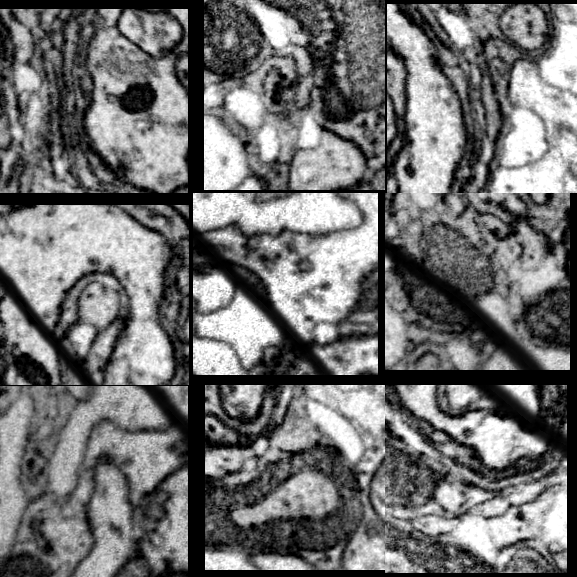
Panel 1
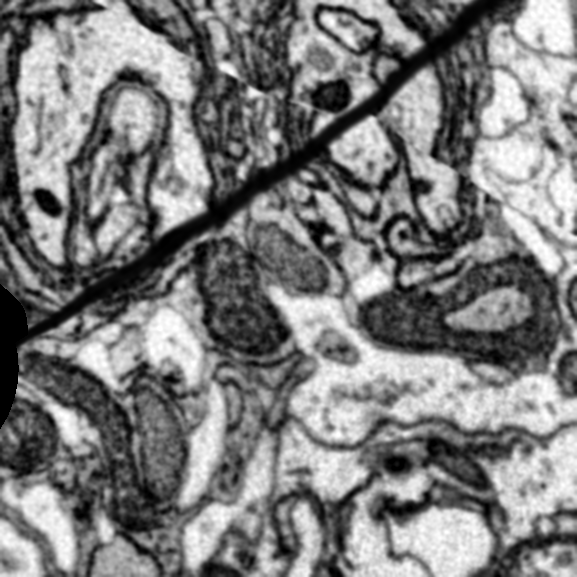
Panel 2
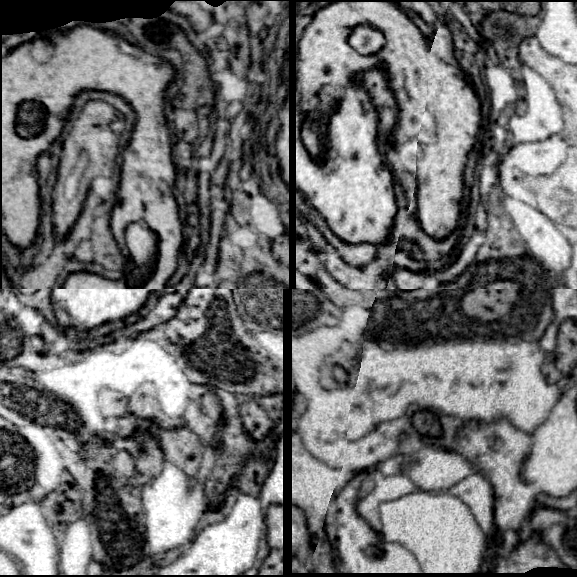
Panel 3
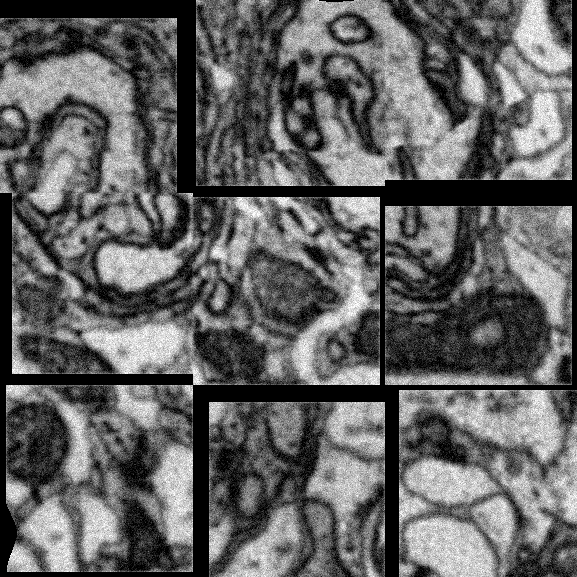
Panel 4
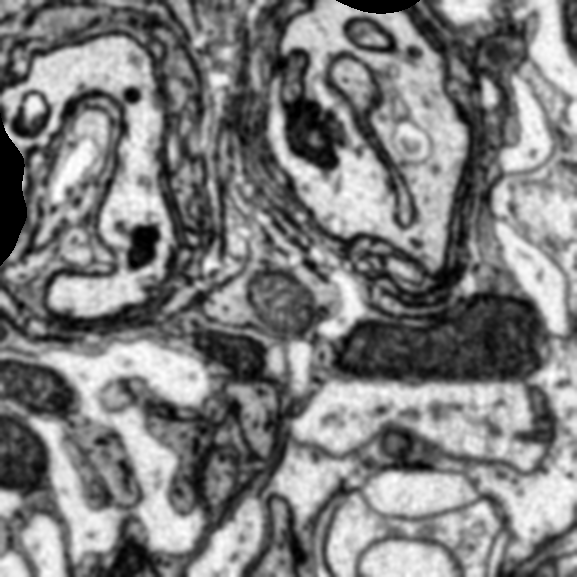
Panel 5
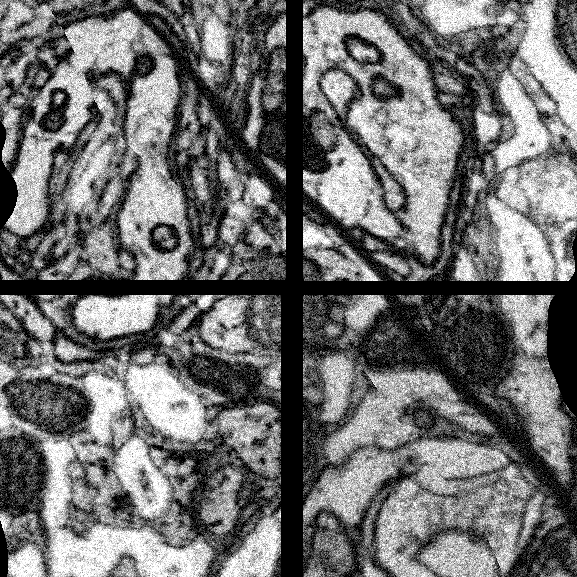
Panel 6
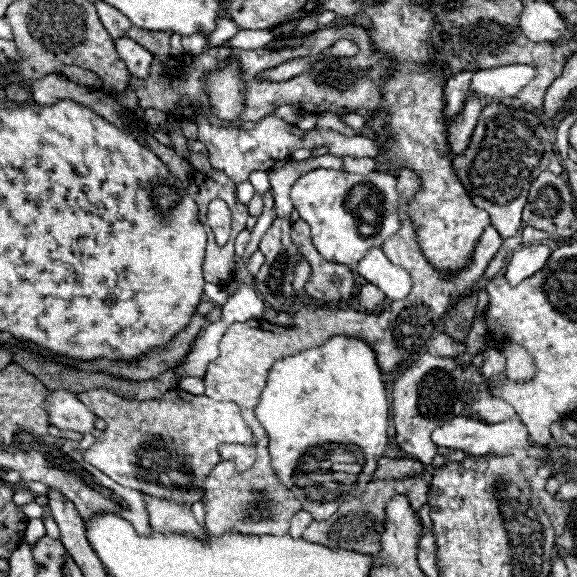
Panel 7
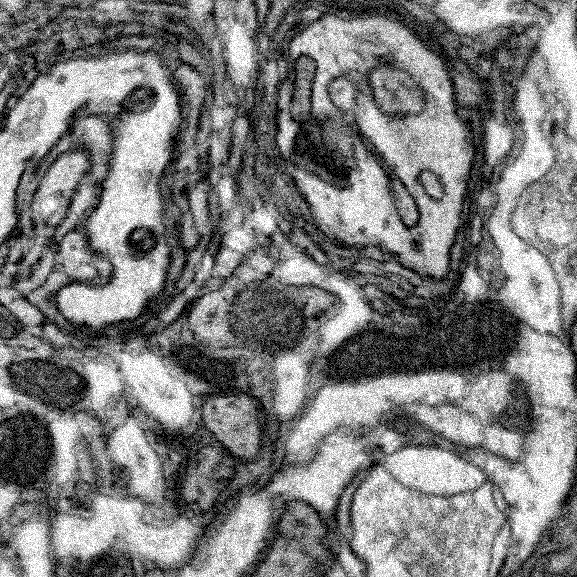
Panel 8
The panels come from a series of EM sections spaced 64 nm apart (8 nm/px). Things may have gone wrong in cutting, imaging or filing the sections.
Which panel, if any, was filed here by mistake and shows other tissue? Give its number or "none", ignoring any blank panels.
7

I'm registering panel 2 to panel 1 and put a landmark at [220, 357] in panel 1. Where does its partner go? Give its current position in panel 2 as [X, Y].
[415, 574]

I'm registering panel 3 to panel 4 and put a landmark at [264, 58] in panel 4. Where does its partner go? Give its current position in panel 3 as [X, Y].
[276, 70]

